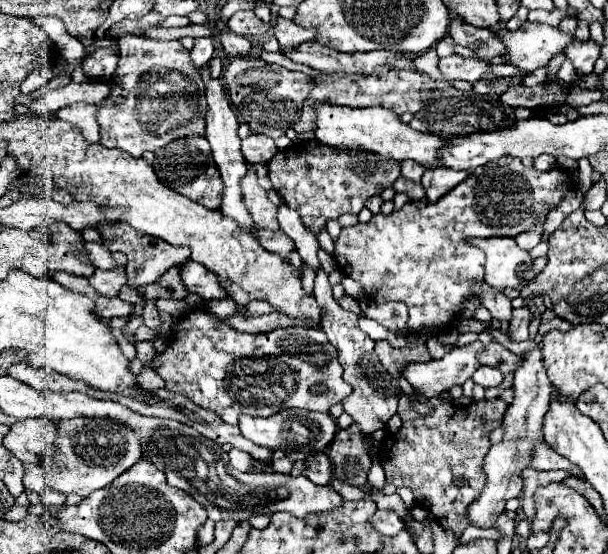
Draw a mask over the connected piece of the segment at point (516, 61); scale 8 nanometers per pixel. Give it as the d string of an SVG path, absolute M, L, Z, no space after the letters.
M530 21L516 31L502 29L496 32L496 36L507 47L506 59L524 73L548 65L552 57L564 53L564 49L574 41L572 35L558 27Z

